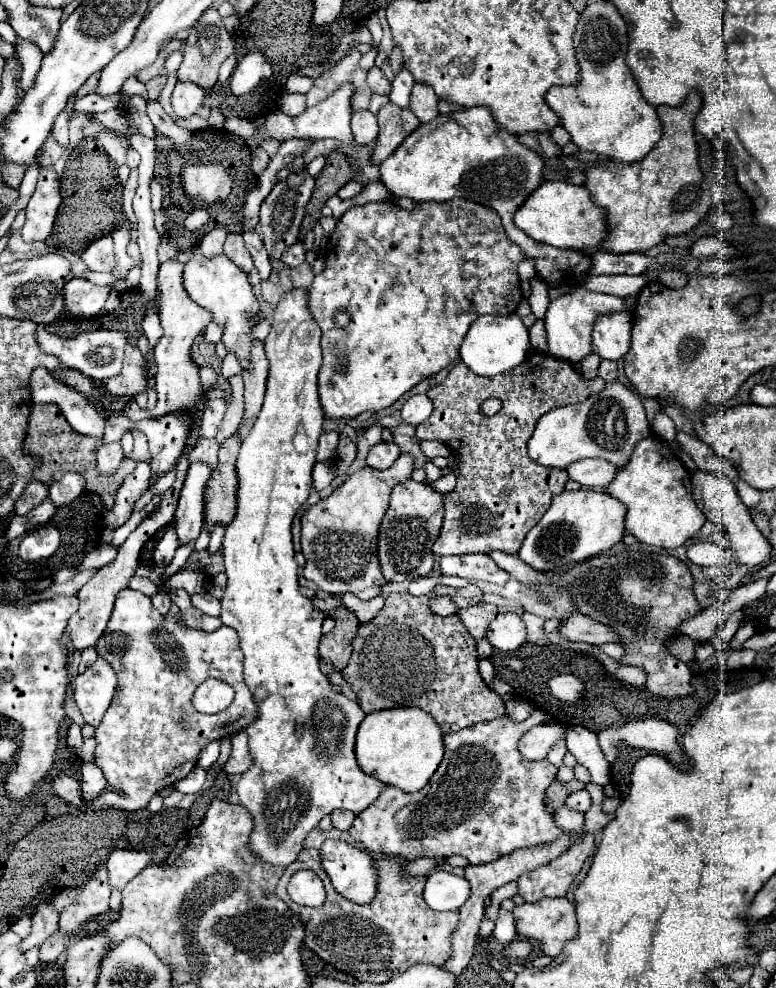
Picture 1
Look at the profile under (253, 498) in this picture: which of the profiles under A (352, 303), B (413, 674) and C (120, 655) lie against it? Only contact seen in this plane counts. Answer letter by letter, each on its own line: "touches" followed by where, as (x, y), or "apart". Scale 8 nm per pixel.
A: touches (320, 352)
B: touches (361, 707)
C: touches (242, 672)

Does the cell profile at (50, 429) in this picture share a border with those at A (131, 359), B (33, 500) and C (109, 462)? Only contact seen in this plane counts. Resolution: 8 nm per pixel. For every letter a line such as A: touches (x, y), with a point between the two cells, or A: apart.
A: apart
B: touches (42, 482)
C: touches (97, 468)

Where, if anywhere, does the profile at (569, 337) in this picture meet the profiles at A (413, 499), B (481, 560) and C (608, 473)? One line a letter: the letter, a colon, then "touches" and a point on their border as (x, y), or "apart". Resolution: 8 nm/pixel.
A: apart
B: apart
C: apart

